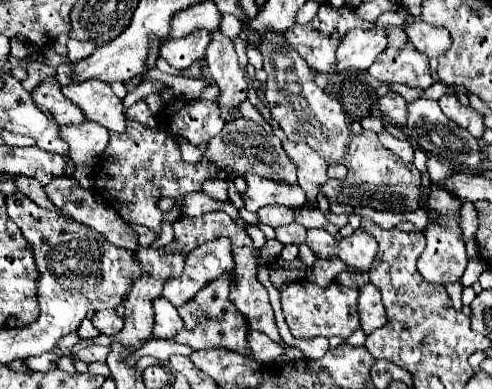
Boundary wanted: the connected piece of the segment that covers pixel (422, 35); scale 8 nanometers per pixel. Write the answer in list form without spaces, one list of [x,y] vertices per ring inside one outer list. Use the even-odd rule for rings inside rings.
[[[414,19],[414,23],[406,23],[404,31],[406,31],[408,39],[414,43],[414,47],[418,51],[426,53],[428,57],[442,55],[452,43],[452,39],[450,39],[446,29],[430,25],[430,23],[424,23],[422,19]]]

